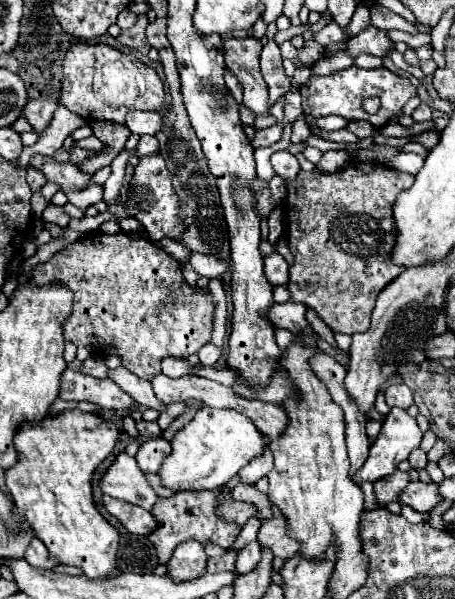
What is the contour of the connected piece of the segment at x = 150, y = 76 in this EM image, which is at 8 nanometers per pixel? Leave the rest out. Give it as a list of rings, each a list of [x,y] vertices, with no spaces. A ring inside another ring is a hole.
[[[73,42],[63,58],[63,90],[59,104],[87,120],[125,122],[129,110],[159,110],[165,102],[165,88],[157,72],[107,44]]]

